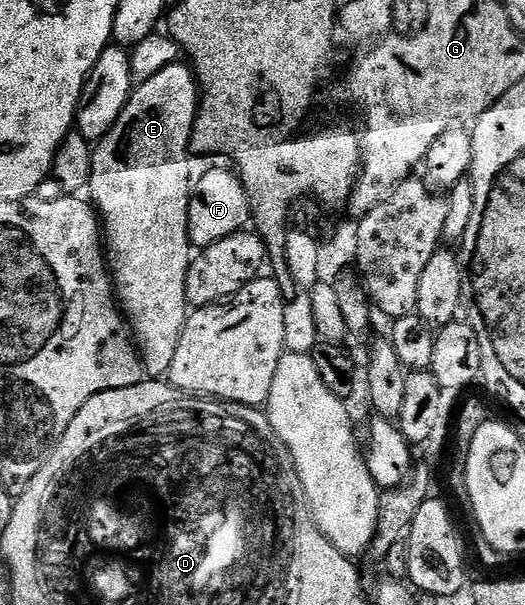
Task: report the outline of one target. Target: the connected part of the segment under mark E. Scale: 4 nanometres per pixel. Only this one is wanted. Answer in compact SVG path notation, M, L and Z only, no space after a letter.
M179 61L160 69L156 77L148 77L148 81L135 86L124 113L93 152L88 195L90 193L89 198L104 224L108 266L120 300L120 310L137 340L143 372L150 377L169 376L172 357L176 357L176 345L180 345L180 333L188 314L186 274L192 258L188 233L188 205L192 190L190 134L194 118L198 116L199 98L197 78L185 62Z

